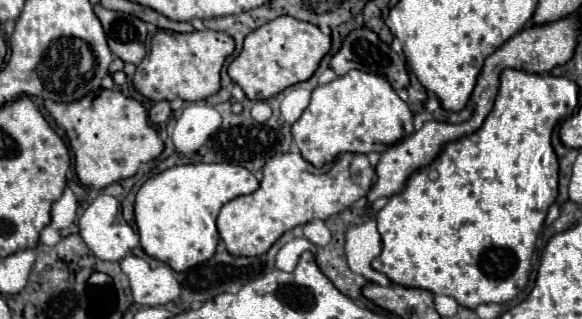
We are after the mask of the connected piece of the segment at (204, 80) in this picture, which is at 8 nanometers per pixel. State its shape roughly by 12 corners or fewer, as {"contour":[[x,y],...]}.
{"contour":[[224,32],[154,34],[134,72],[150,100],[206,100],[234,52]]}

